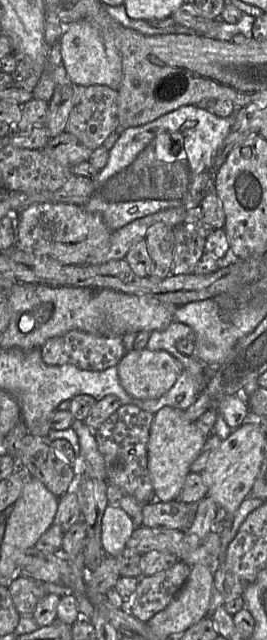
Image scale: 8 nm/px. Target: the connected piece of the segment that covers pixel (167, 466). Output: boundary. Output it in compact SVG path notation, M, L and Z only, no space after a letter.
M165 406L154 415L147 449L147 465L157 500L178 500L190 473L190 466L200 454L207 438L196 422L190 422L185 418L182 410Z

